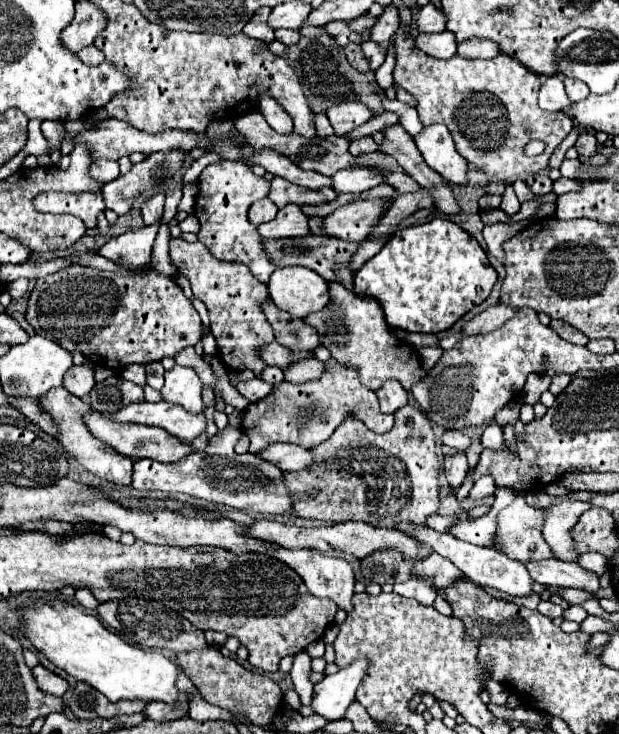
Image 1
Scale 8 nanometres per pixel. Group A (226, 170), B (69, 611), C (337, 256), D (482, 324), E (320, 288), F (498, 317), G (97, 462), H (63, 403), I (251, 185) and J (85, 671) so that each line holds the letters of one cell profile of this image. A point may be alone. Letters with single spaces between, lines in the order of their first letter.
A I
B J
C
D F
E
G H

